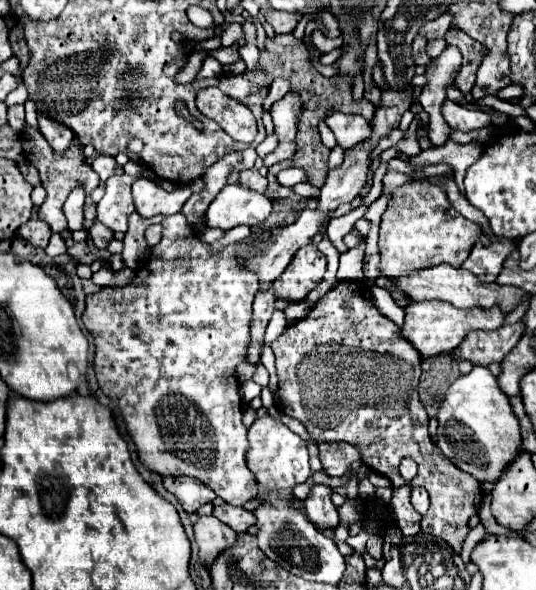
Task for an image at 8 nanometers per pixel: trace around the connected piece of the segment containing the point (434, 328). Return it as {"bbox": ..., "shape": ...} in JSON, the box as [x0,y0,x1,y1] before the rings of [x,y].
{"bbox":[400,300,506,358],"shape":[[[430,300],[430,302],[412,302],[410,306],[404,308],[406,320],[404,326],[400,328],[400,336],[406,338],[422,358],[438,356],[438,354],[450,354],[462,338],[472,332],[472,330],[496,330],[504,324],[506,314],[500,312],[498,308],[492,310],[482,310],[482,308],[470,308],[470,310],[458,310],[452,304]]]}

